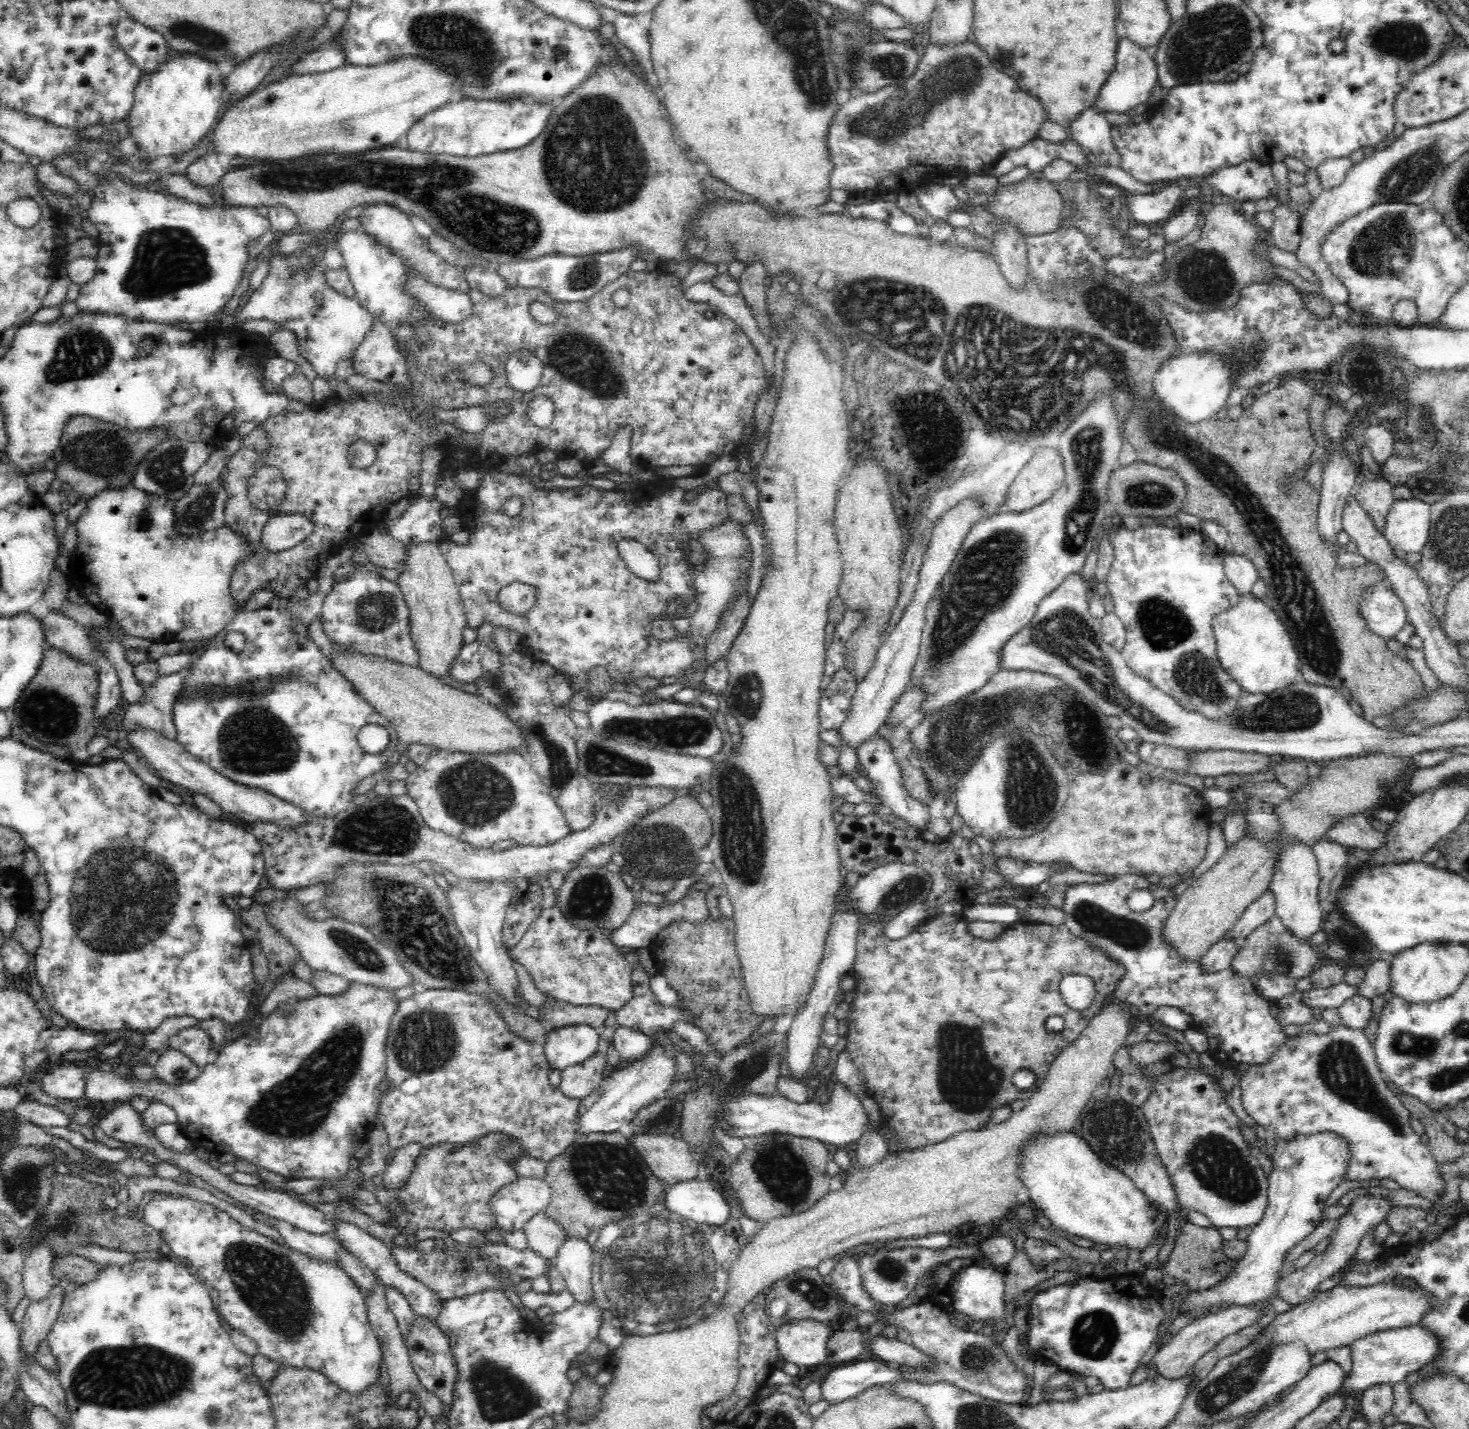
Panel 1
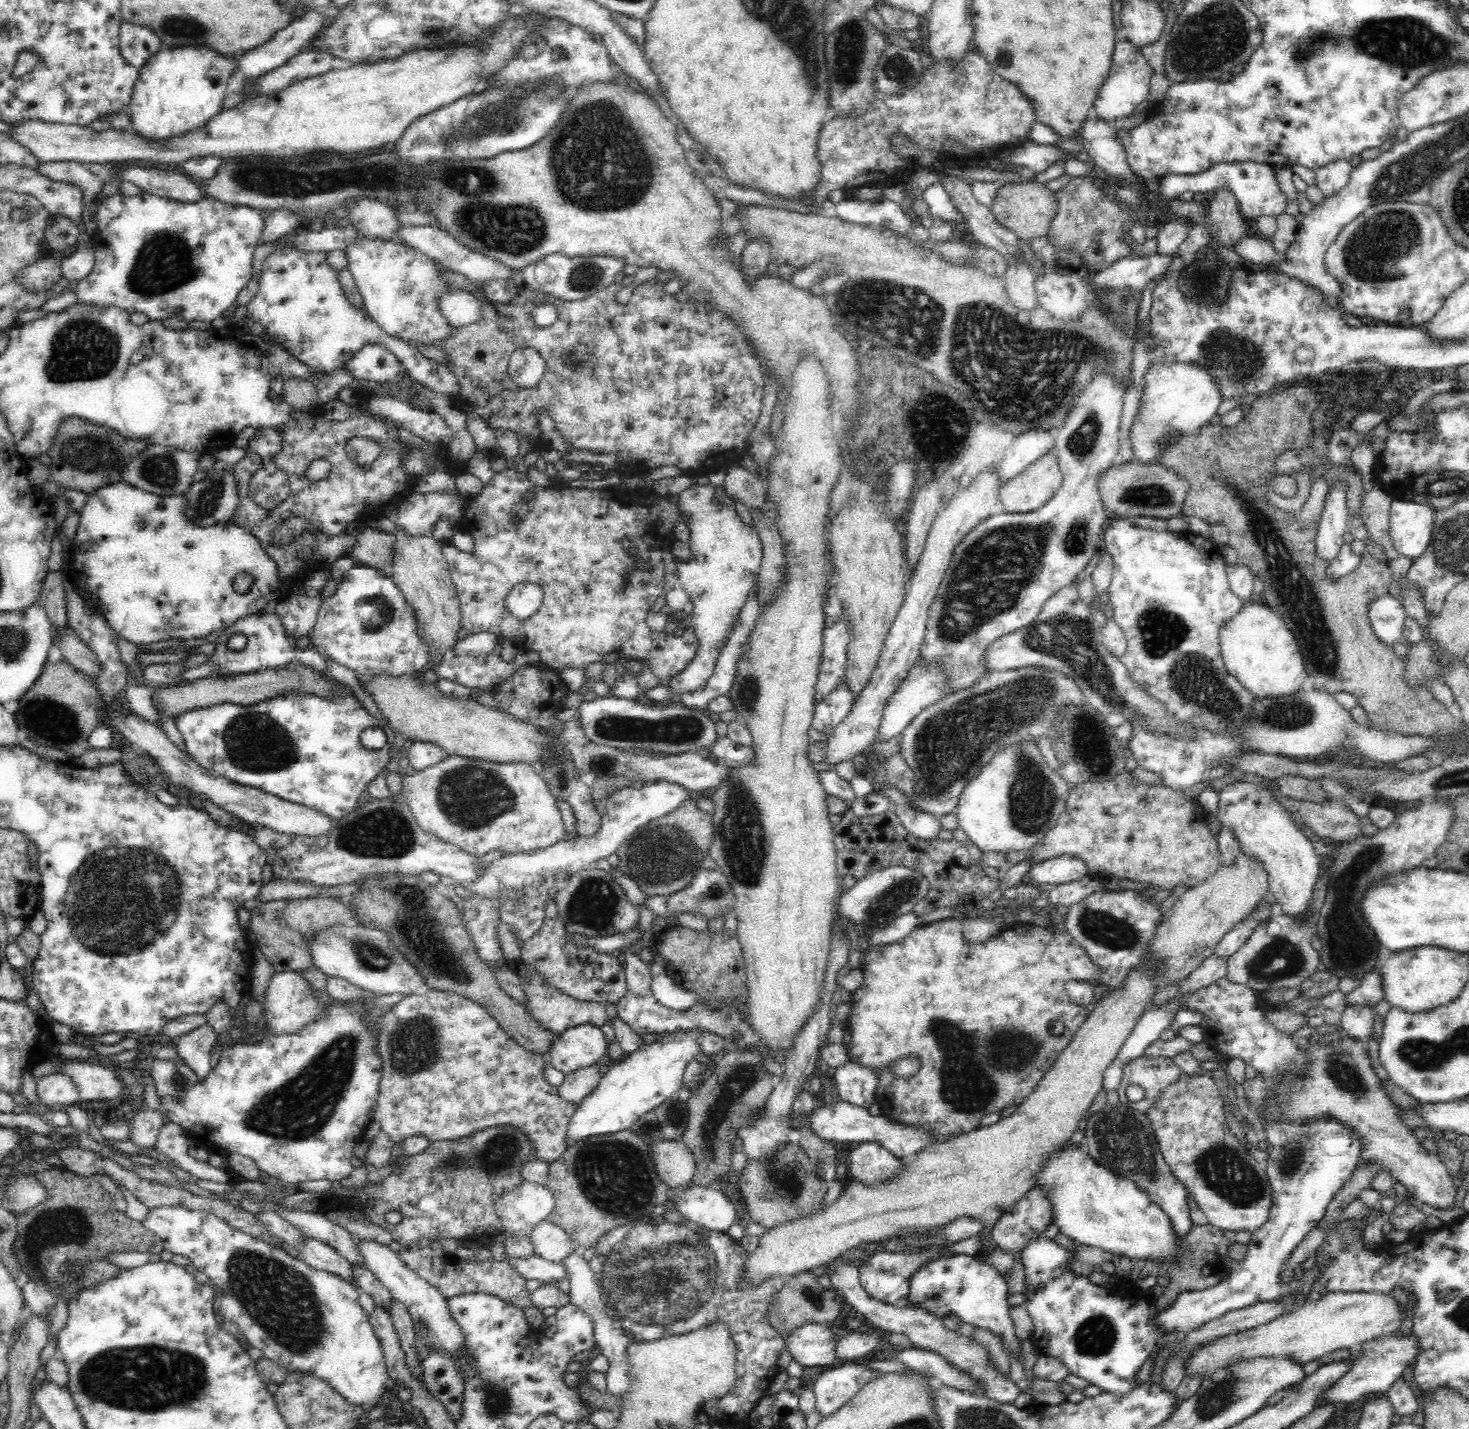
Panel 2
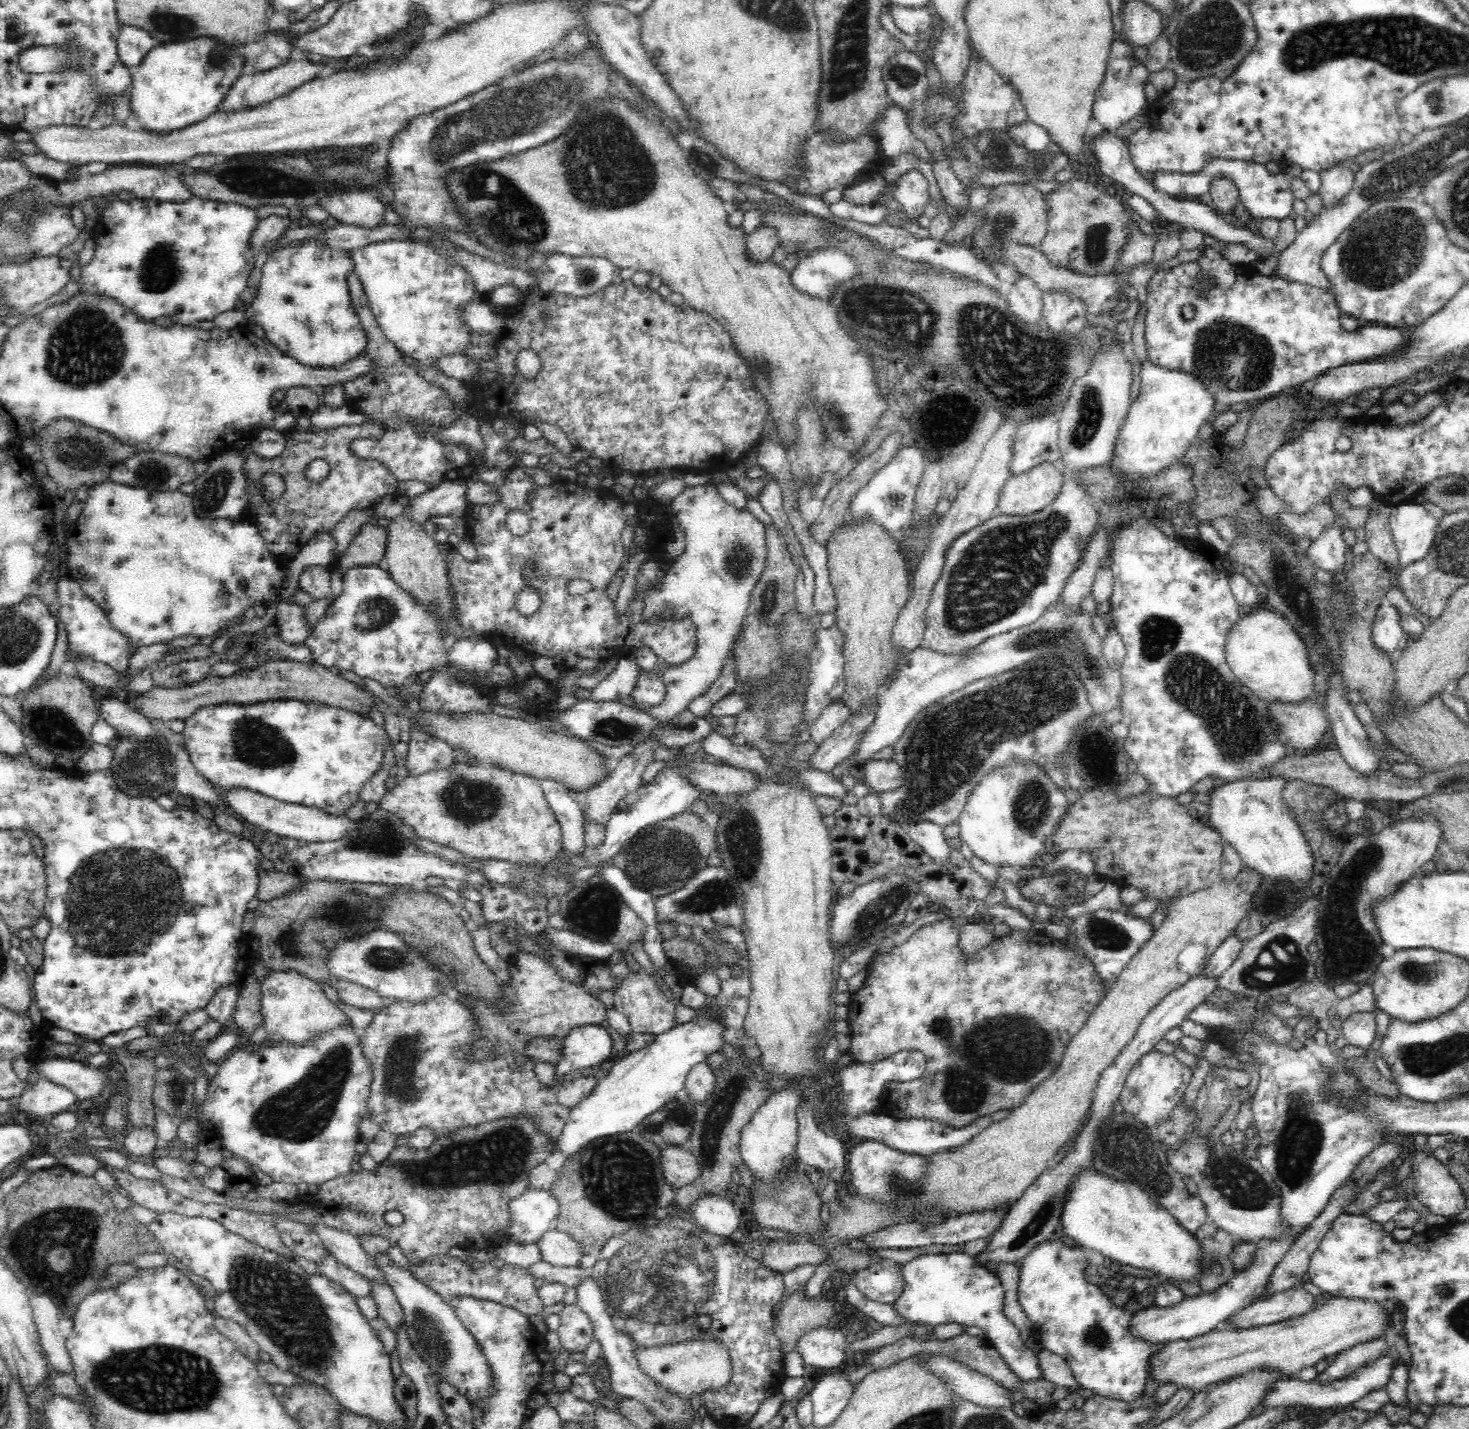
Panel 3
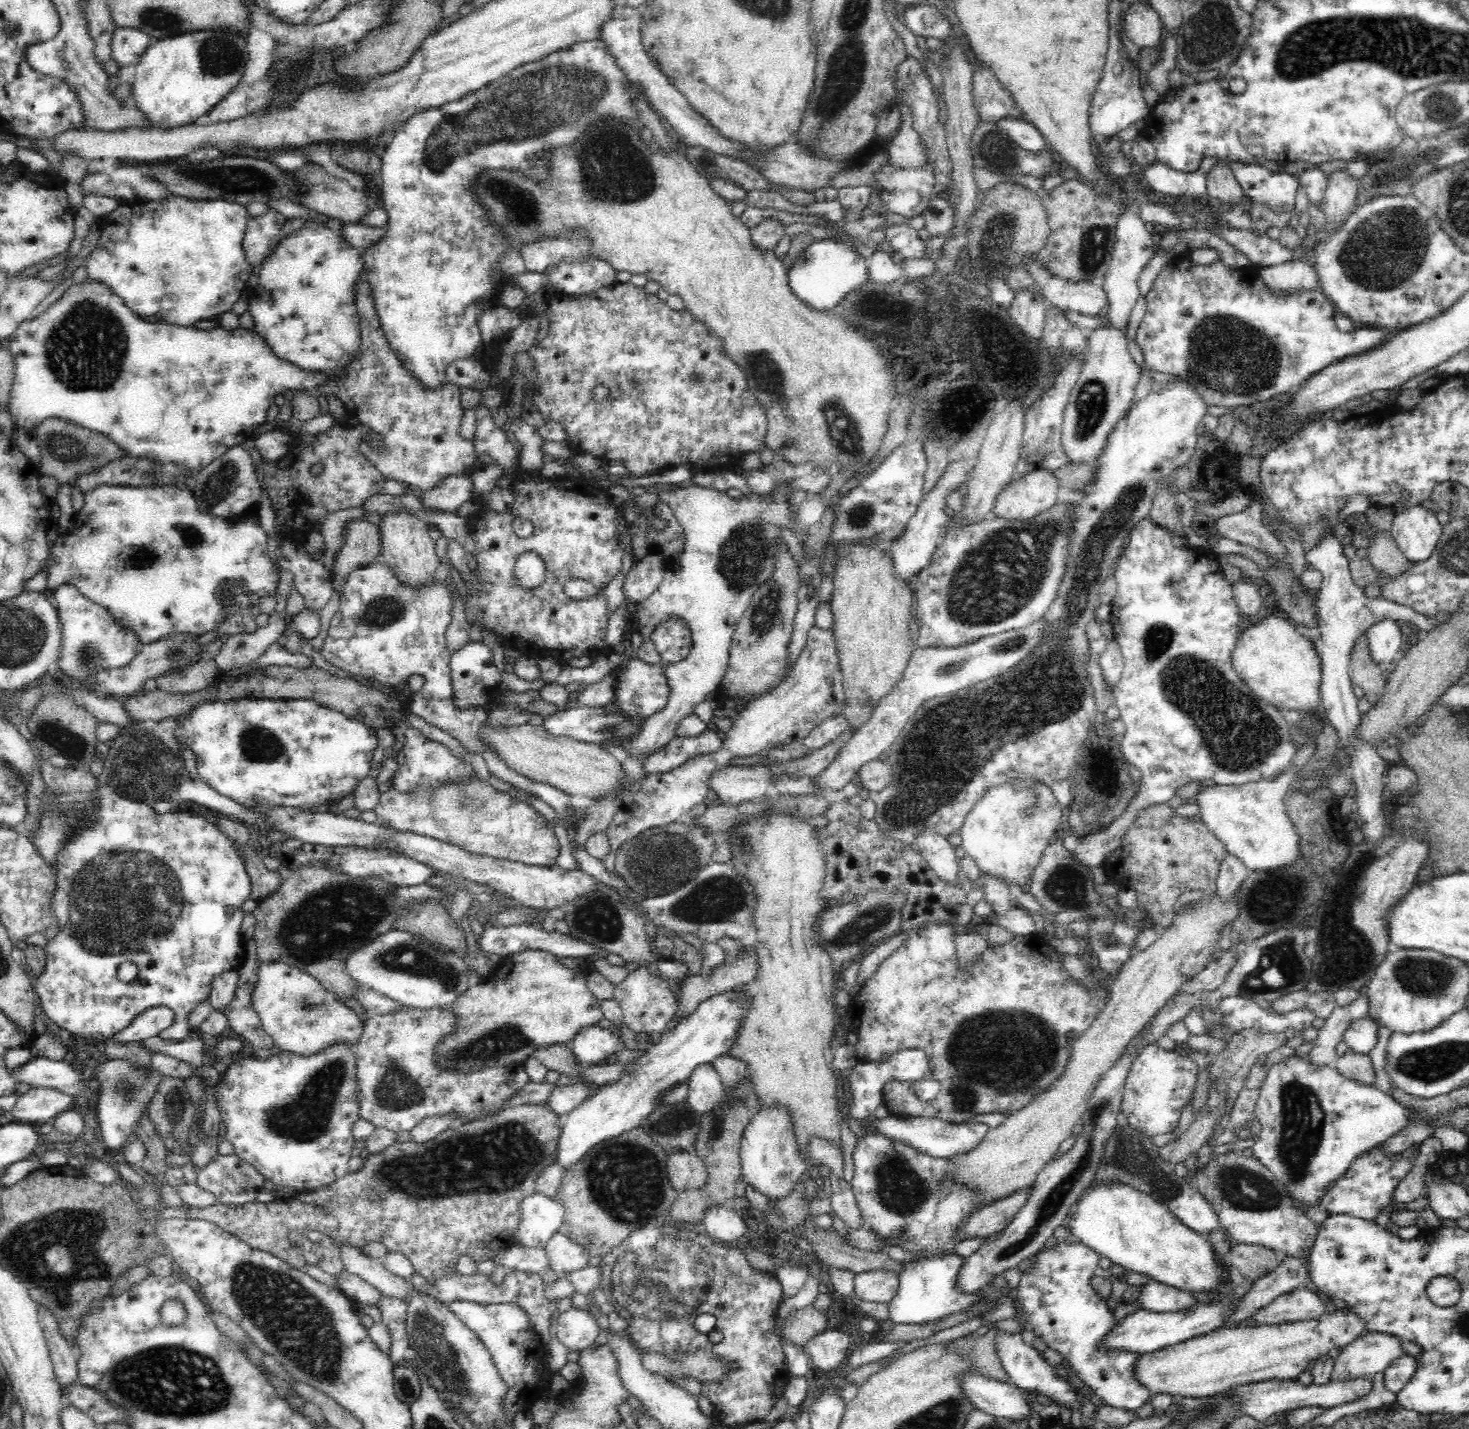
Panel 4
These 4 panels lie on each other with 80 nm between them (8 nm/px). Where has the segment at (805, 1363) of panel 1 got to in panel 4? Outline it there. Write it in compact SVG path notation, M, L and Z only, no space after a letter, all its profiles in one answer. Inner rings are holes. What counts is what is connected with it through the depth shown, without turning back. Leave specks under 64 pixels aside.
M828 1330L814 1335L802 1347L816 1367L833 1374L853 1347L849 1338L841 1331Z

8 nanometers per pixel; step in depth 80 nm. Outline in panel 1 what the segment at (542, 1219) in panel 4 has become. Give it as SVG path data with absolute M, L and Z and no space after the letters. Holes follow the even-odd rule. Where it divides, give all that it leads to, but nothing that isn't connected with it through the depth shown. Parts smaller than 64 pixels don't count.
M520 1177L502 1185L489 1200L497 1227L503 1231L523 1231L538 1214L545 1213L551 1201L551 1188L544 1180Z

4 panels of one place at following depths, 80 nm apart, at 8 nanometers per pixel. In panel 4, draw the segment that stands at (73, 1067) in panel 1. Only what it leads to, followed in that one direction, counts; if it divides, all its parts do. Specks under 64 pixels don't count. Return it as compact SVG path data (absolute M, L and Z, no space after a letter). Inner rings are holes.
M31 1088L18 1097L11 1110L12 1123L46 1122L72 1108L73 1098L69 1095L49 1090L48 1088Z

